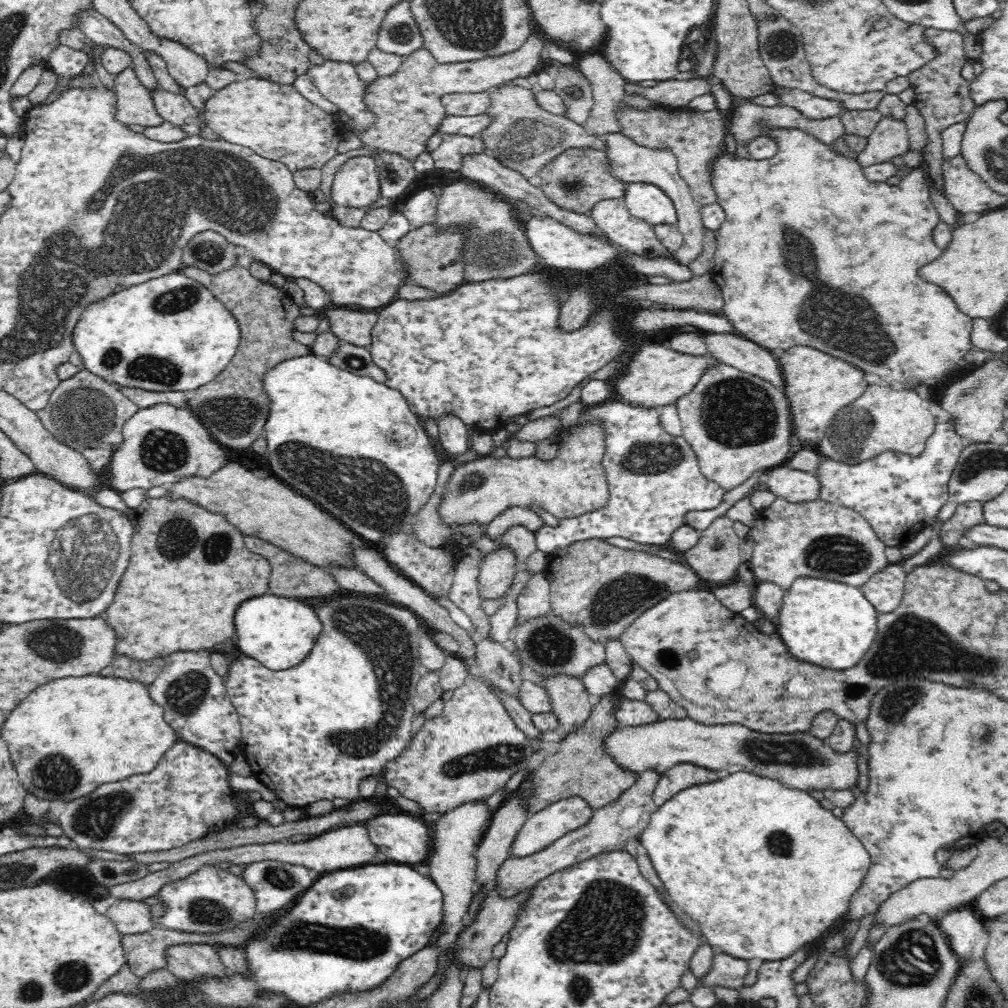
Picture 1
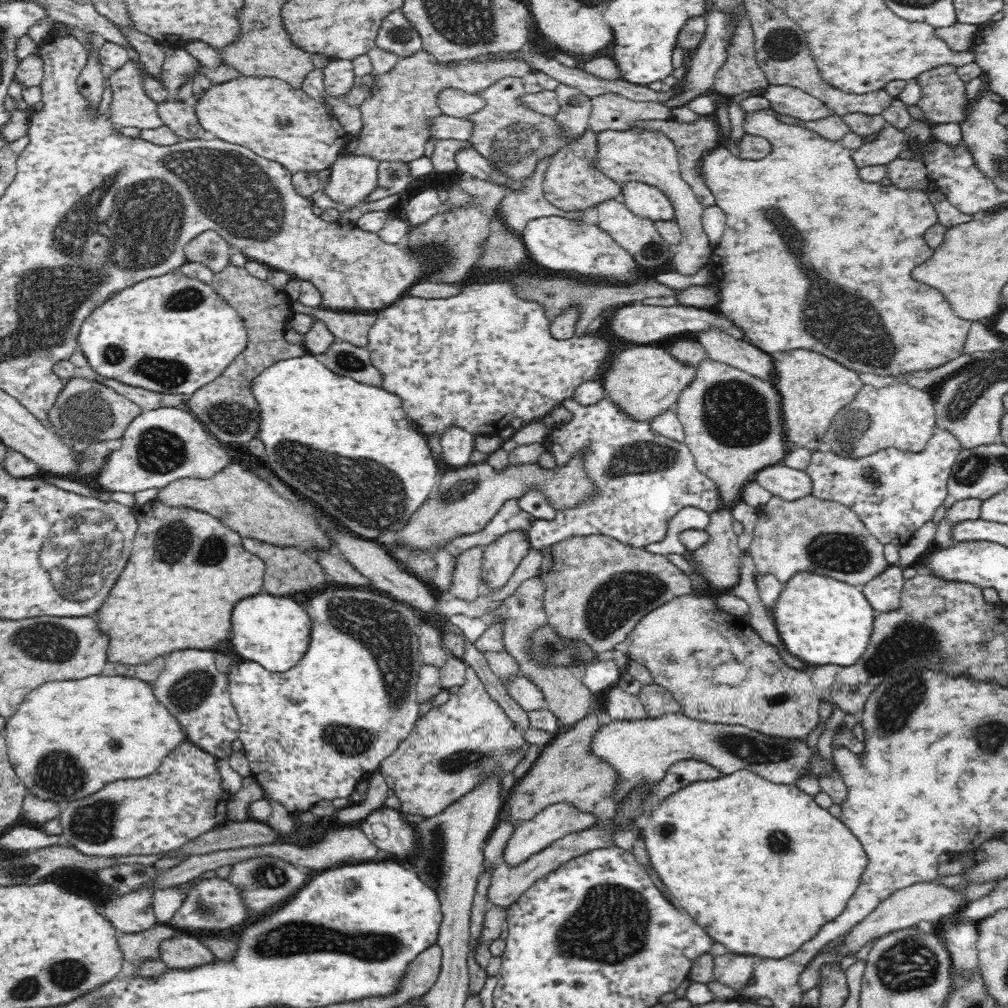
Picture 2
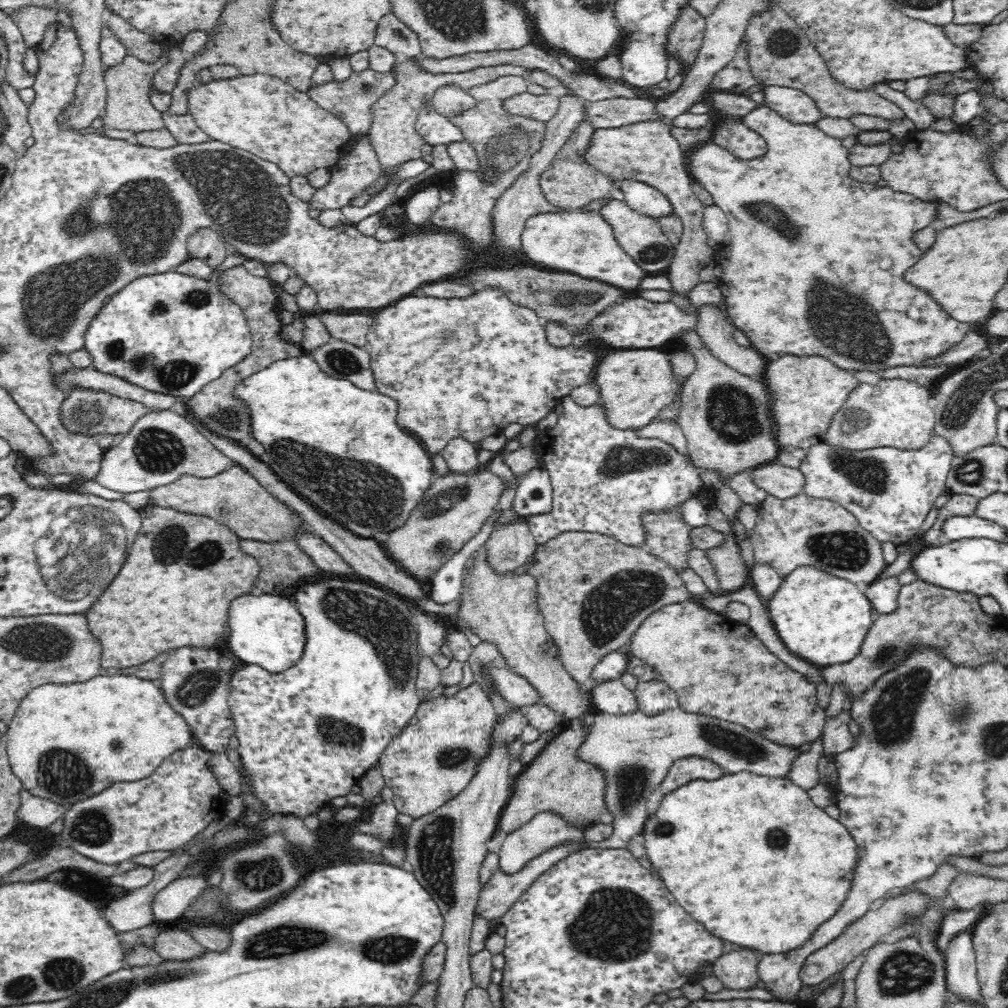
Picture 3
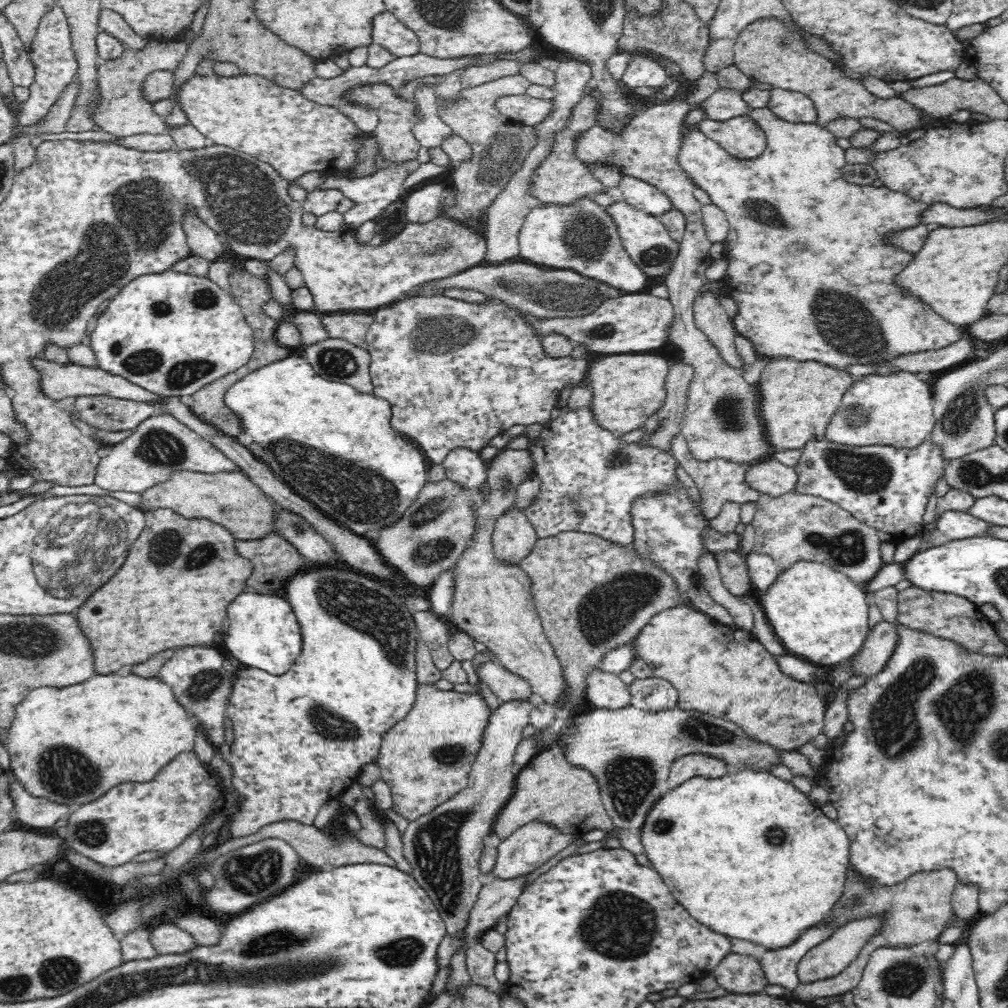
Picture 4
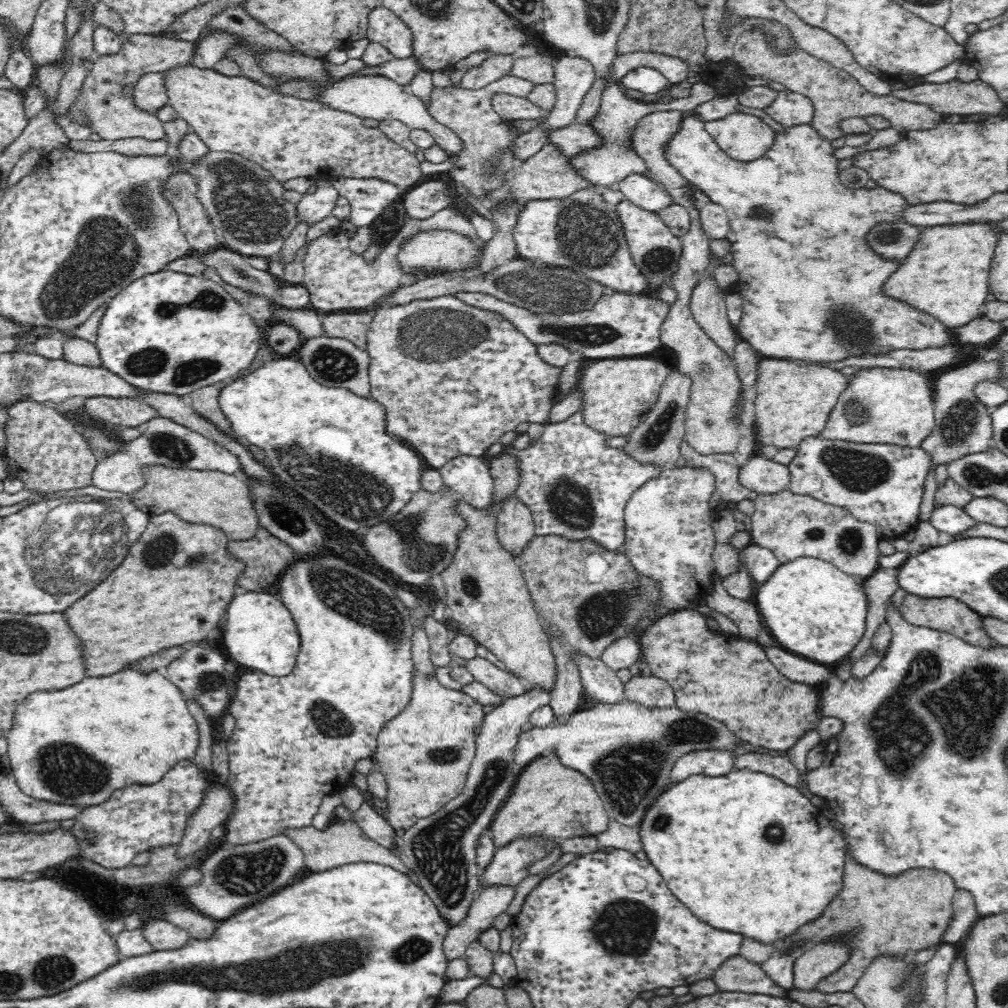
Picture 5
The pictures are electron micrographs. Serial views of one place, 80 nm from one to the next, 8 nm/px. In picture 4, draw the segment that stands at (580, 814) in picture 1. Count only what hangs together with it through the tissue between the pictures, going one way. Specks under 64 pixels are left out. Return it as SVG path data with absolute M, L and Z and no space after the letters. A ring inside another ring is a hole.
M540 821L528 823L497 846L495 864L486 879L498 877L498 879L510 880L526 877L534 869L548 862L552 856L556 856L560 850L564 850L576 838L576 835L560 833L554 827Z

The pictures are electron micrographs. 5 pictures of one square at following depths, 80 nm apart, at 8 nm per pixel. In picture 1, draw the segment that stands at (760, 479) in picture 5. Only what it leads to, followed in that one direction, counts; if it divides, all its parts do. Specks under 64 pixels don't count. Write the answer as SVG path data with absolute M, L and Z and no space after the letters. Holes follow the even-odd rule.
M786 464L764 470L761 483L788 502L810 502L820 494L820 483L814 473L794 470Z

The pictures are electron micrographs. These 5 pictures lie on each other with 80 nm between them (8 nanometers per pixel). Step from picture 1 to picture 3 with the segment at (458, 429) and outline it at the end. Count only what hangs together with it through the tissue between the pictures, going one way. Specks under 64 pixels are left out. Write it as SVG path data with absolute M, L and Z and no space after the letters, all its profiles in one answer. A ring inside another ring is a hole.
M462 438L452 439L443 450L443 459L448 469L457 475L473 475L484 467L477 459L478 446Z

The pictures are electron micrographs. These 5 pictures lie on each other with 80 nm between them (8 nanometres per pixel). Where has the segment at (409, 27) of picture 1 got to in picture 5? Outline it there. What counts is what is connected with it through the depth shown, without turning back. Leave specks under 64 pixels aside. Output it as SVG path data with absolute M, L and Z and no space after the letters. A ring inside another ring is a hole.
M383 5L368 14L367 37L387 48L394 59L412 56L412 31L394 12Z

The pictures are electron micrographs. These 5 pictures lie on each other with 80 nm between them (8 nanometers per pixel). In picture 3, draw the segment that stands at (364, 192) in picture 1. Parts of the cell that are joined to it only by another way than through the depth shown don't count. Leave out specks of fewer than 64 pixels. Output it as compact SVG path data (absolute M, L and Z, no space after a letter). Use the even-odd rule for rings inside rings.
M368 135L357 137L355 144L350 148L350 152L342 157L335 164L335 168L330 170L330 181L326 186L315 190L314 195L308 202L310 208L318 209L320 212L325 210L341 209L348 205L350 200L362 195L365 189L375 184L383 172L384 166L378 160L372 141Z

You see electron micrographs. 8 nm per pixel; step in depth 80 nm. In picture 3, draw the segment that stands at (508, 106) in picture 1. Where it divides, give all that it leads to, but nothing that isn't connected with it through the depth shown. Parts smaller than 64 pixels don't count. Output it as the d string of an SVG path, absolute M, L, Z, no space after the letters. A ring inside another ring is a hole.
M501 76L493 82L482 84L481 86L470 88L467 92L476 100L476 104L468 110L462 110L461 114L446 117L449 122L458 126L462 130L464 140L468 141L478 155L478 170L459 170L454 176L454 197L448 203L441 203L436 212L431 216L428 225L431 228L447 228L461 234L473 248L475 252L484 252L486 248L491 248L492 244L492 208L497 199L511 186L512 182L520 176L532 158L534 152L540 148L540 140L545 135L547 123L537 123L533 120L521 118L520 116L511 116L504 107L502 101L506 101L518 94L527 93L529 83L524 80L523 76Z

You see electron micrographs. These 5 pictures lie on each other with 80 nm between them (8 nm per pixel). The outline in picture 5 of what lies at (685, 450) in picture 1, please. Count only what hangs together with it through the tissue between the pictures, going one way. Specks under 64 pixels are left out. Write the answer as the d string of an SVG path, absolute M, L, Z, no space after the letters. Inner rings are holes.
M580 411L575 412L570 416L568 420L563 420L558 424L546 424L544 432L538 440L532 441L532 443L524 449L516 449L513 445L509 445L505 448L506 454L516 459L516 469L518 469L518 488L515 490L517 497L529 508L534 521L534 530L536 536L560 536L566 537L571 542L594 542L607 550L619 551L622 545L625 544L625 530L624 530L624 508L626 502L628 502L631 495L634 494L636 488L640 488L642 484L648 482L650 478L656 478L660 474L660 467L656 465L642 465L634 458L626 455L622 449L611 448L604 443L606 436L602 433L594 431L594 429L588 427L584 421L582 421L582 413Z

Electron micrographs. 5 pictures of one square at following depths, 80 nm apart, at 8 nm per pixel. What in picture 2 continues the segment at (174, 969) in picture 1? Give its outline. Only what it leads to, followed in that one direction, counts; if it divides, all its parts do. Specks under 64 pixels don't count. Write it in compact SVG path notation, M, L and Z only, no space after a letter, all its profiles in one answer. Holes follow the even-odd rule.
M191 932L162 940L159 951L159 958L167 964L167 968L190 968L198 964L208 964L216 957Z

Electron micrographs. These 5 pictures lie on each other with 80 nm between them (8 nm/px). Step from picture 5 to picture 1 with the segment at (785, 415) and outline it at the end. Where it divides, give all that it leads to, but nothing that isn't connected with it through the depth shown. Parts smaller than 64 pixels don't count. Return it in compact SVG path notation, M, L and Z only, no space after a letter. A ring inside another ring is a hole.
M816 348L786 349L778 362L784 379L781 388L790 405L792 432L806 446L823 442L826 429L837 412L854 402L869 385L862 369Z

